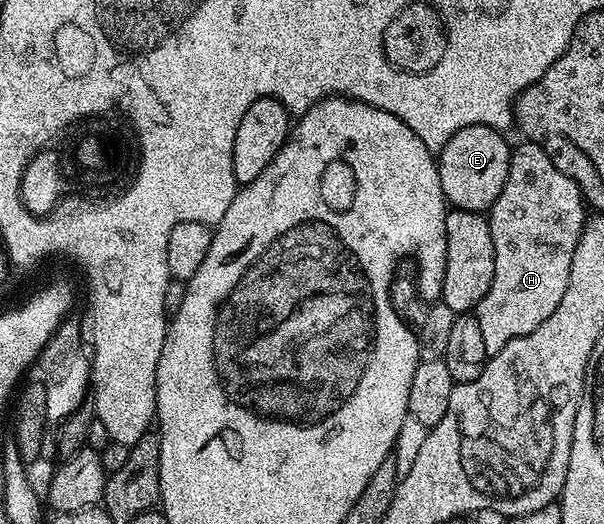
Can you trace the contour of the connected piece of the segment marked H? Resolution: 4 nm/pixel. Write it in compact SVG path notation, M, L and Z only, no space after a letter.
M520 142L512 148L506 186L502 186L502 194L498 194L486 213L490 238L494 238L494 282L490 282L486 298L474 309L489 356L498 354L506 342L522 338L530 334L530 330L538 330L538 326L554 314L558 302L562 302L562 294L566 294L570 282L570 264L586 223L584 208L586 201L579 186L550 162L546 150L531 142Z

